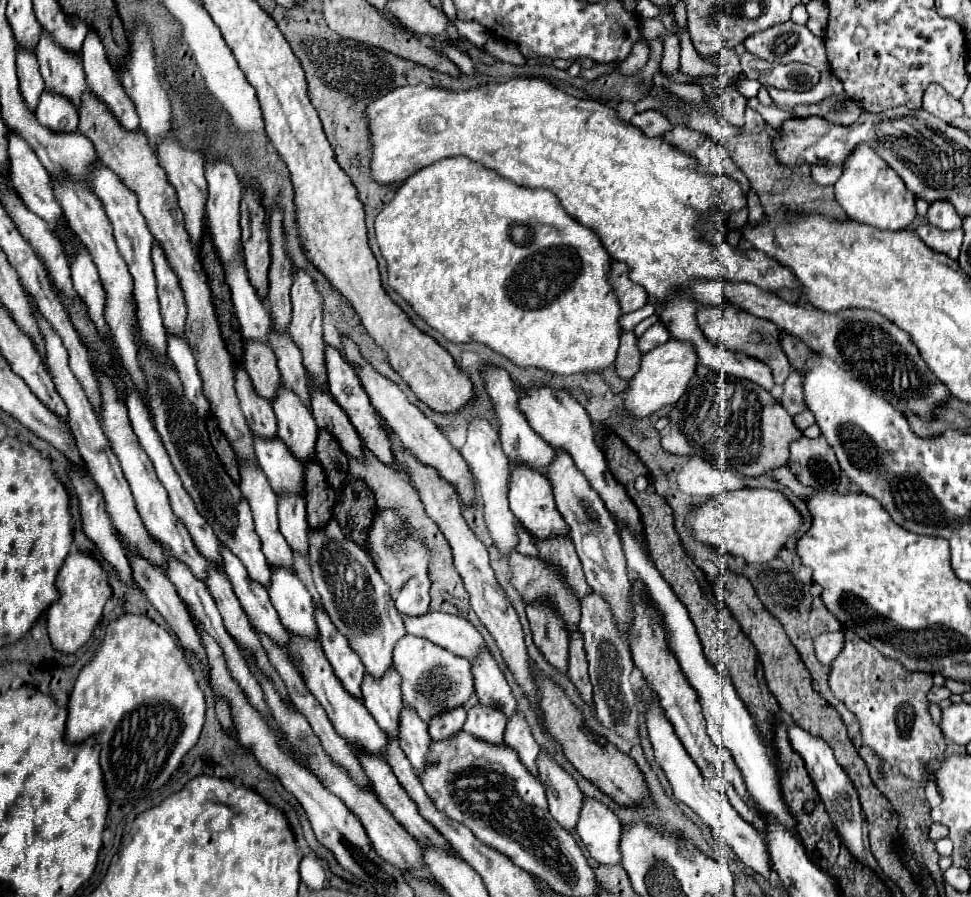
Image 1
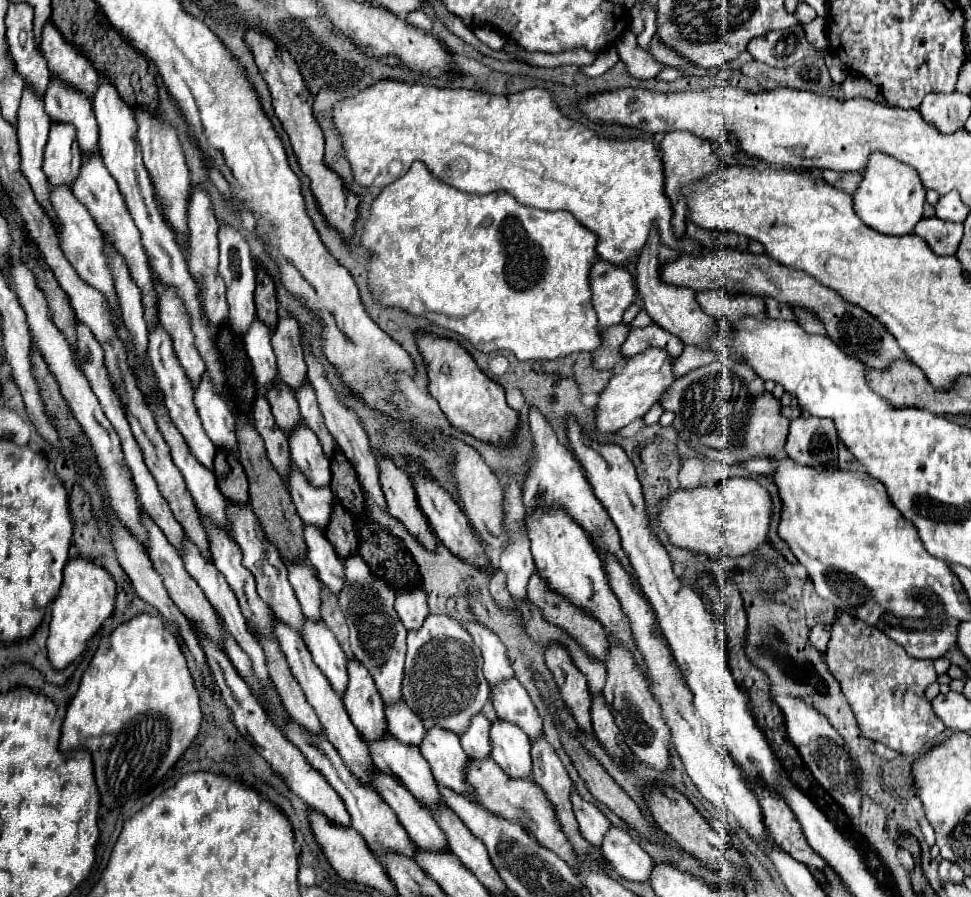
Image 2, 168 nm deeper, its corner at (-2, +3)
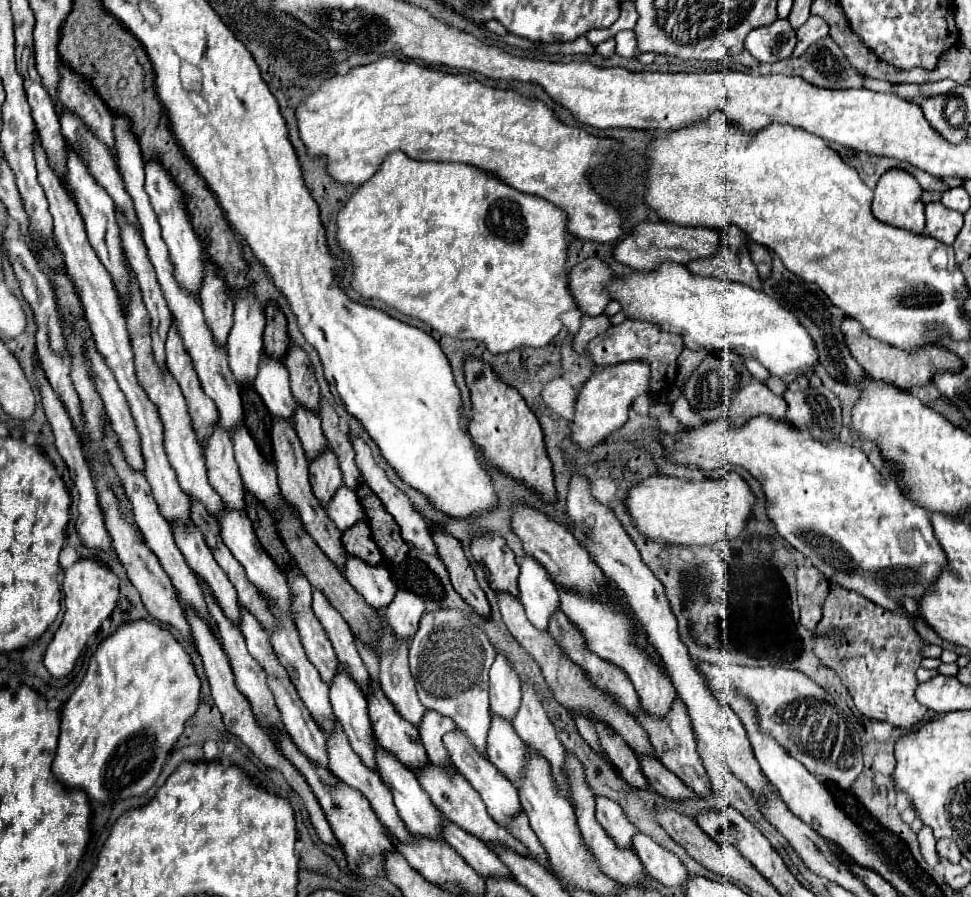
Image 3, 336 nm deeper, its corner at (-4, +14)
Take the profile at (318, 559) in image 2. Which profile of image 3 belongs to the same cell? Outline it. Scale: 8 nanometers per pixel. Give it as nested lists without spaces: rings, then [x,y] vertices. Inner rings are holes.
[[[348,554],[342,574],[348,580],[348,584],[374,608],[388,606],[398,590],[398,586],[394,584],[394,580],[382,564],[370,566]]]

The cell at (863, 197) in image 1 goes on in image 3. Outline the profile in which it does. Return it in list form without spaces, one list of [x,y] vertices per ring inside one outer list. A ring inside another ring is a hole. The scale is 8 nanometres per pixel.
[[[890,168],[882,174],[874,188],[872,214],[890,226],[910,232],[924,232],[922,188],[916,178],[902,170]]]

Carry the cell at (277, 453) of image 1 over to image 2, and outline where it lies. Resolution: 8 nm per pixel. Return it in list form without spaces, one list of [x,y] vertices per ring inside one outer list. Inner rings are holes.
[[[292,467],[288,481],[290,481],[288,483],[290,497],[302,521],[306,521],[306,525],[316,525],[324,533],[332,517],[332,505],[334,505],[334,495],[330,487],[322,489],[312,487],[296,467]]]

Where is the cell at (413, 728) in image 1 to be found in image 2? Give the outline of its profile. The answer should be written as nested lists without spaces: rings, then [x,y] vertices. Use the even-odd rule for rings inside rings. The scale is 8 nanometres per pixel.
[[[432,727],[420,745],[420,753],[430,763],[436,781],[456,793],[470,795],[474,789],[466,785],[468,755],[464,753],[456,733]]]

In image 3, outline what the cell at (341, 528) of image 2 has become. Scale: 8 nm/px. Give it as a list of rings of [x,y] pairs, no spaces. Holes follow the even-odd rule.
[[[356,522],[352,528],[342,532],[342,544],[346,546],[346,552],[364,560],[366,564],[380,564],[382,562],[382,552],[370,538],[370,528],[366,522]]]

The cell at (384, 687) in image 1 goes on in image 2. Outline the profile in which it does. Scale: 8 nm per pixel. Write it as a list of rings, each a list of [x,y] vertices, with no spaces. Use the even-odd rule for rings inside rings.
[[[404,701],[388,705],[386,707],[386,719],[388,719],[390,735],[394,735],[404,745],[420,747],[420,741],[424,739],[426,727],[420,721],[420,717],[416,717],[416,713],[412,713],[408,709],[408,705]]]

